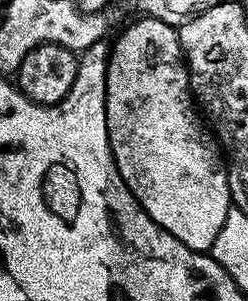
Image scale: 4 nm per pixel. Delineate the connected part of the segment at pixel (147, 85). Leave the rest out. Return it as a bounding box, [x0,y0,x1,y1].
[106,18,232,253]

